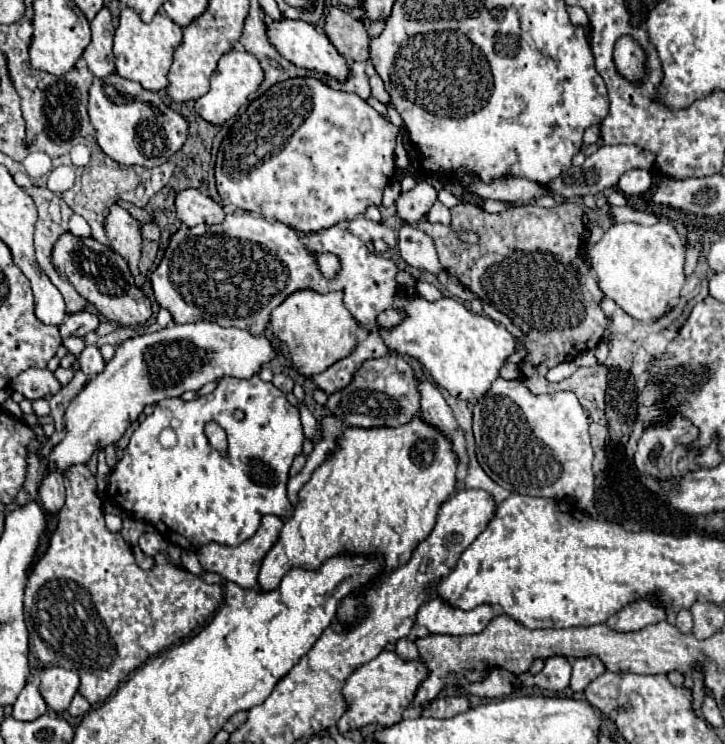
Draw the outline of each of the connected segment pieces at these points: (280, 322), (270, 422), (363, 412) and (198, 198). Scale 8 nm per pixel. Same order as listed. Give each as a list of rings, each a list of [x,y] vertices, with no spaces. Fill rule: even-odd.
[[[298,290],[272,312],[270,328],[274,336],[286,344],[292,368],[306,378],[324,372],[334,362],[352,354],[356,348],[358,324],[346,310],[342,292],[330,292],[324,296],[312,290]]]
[[[256,374],[248,380],[224,376],[218,380],[212,394],[200,396],[192,402],[184,402],[182,398],[158,402],[152,416],[146,416],[134,430],[130,444],[124,448],[122,458],[110,474],[106,492],[112,504],[134,518],[152,524],[170,544],[178,544],[184,550],[198,550],[206,542],[236,546],[258,530],[262,516],[274,514],[282,520],[292,516],[292,504],[286,498],[286,484],[292,460],[302,452],[302,442],[304,432],[298,408],[286,400],[282,390],[272,382],[262,382]],[[210,420],[222,426],[228,434],[228,456],[218,454],[208,444],[204,426]]]
[[[388,352],[384,358],[366,360],[354,380],[334,392],[326,408],[330,414],[340,416],[348,426],[360,426],[360,428],[378,428],[378,426],[402,426],[412,422],[416,416],[420,416],[420,392],[418,392],[418,378],[412,370],[412,366],[394,352]]]
[[[186,188],[176,196],[176,216],[186,226],[220,224],[224,220],[224,208],[210,196],[194,188]]]

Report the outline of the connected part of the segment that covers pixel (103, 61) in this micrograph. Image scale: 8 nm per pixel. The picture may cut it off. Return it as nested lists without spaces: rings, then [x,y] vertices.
[[[102,8],[96,18],[90,22],[92,40],[86,46],[82,58],[88,64],[88,70],[96,78],[106,78],[106,74],[114,72],[114,54],[112,54],[112,38],[114,26],[108,8]]]

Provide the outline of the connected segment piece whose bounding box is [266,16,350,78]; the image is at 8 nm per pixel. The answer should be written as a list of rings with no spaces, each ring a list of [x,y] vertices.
[[[280,18],[280,20],[270,20],[266,24],[266,36],[268,42],[290,62],[294,62],[300,68],[316,70],[322,74],[330,74],[334,78],[346,78],[350,70],[346,70],[346,58],[338,54],[338,50],[332,46],[332,42],[326,38],[324,32],[316,30],[312,24],[304,20],[290,20],[290,18]]]

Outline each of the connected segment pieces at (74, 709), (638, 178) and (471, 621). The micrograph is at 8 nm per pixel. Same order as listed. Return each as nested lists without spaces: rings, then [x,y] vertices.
[[[76,694],[72,704],[70,704],[70,708],[68,708],[70,716],[84,716],[88,710],[90,710],[90,704],[88,704],[88,700],[82,694]]]
[[[628,170],[620,182],[618,188],[626,194],[626,196],[638,196],[644,194],[652,184],[652,176],[648,170]]]
[[[434,596],[418,610],[416,624],[424,626],[430,634],[464,636],[482,632],[490,618],[494,618],[494,614],[488,604],[480,604],[472,610],[460,610],[444,602],[440,596]]]

